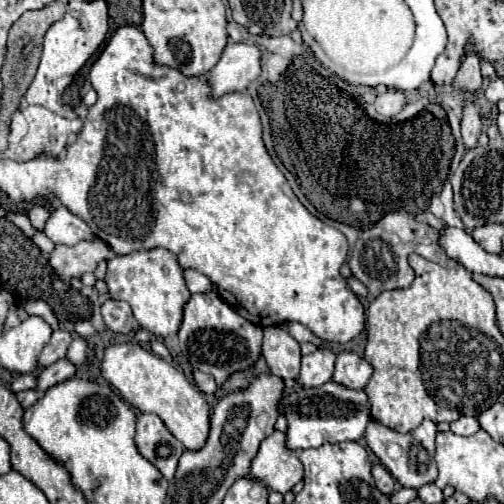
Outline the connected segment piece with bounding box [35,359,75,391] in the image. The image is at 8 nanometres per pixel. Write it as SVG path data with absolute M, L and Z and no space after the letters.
M61 359L61 361L57 361L57 363L49 365L49 367L43 367L39 371L35 389L37 391L47 391L49 387L53 387L53 385L57 385L57 383L61 383L61 381L73 377L73 375L75 375L75 365L65 361L65 359Z

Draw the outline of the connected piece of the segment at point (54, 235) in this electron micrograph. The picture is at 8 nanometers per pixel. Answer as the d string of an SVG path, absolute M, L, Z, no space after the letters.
M59 207L57 211L51 213L43 233L57 245L75 245L83 239L93 237L93 231L89 229L89 225L65 207Z

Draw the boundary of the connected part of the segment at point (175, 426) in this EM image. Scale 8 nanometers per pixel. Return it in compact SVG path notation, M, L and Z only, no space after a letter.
M127 341L107 345L99 369L101 377L113 389L117 389L129 405L133 405L141 413L157 413L165 427L173 433L173 437L185 445L185 449L195 451L203 447L203 441L207 441L209 433L209 405L203 399L201 391L193 387L187 377L171 363L157 357L155 353L145 351L139 343Z

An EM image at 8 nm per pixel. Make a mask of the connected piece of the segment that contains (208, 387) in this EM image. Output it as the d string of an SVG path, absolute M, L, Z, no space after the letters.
M195 369L195 371L193 371L193 379L195 379L195 385L197 385L205 395L213 395L213 393L215 393L217 385L215 385L215 379L213 379L211 375L201 373L199 369Z

